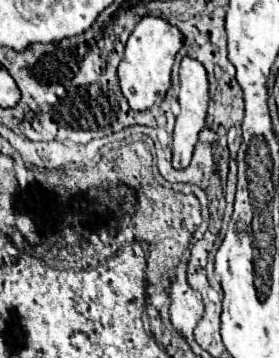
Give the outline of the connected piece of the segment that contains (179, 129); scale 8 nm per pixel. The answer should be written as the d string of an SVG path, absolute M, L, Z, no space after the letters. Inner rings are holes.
M185 57L181 61L181 71L179 71L179 79L181 79L181 91L179 91L179 105L181 105L181 113L177 115L177 123L175 123L175 135L173 135L173 167L175 169L185 169L191 163L193 157L193 149L199 141L199 133L203 131L205 125L205 115L207 115L207 103L209 103L209 85L207 85L207 71L205 67L195 61Z

